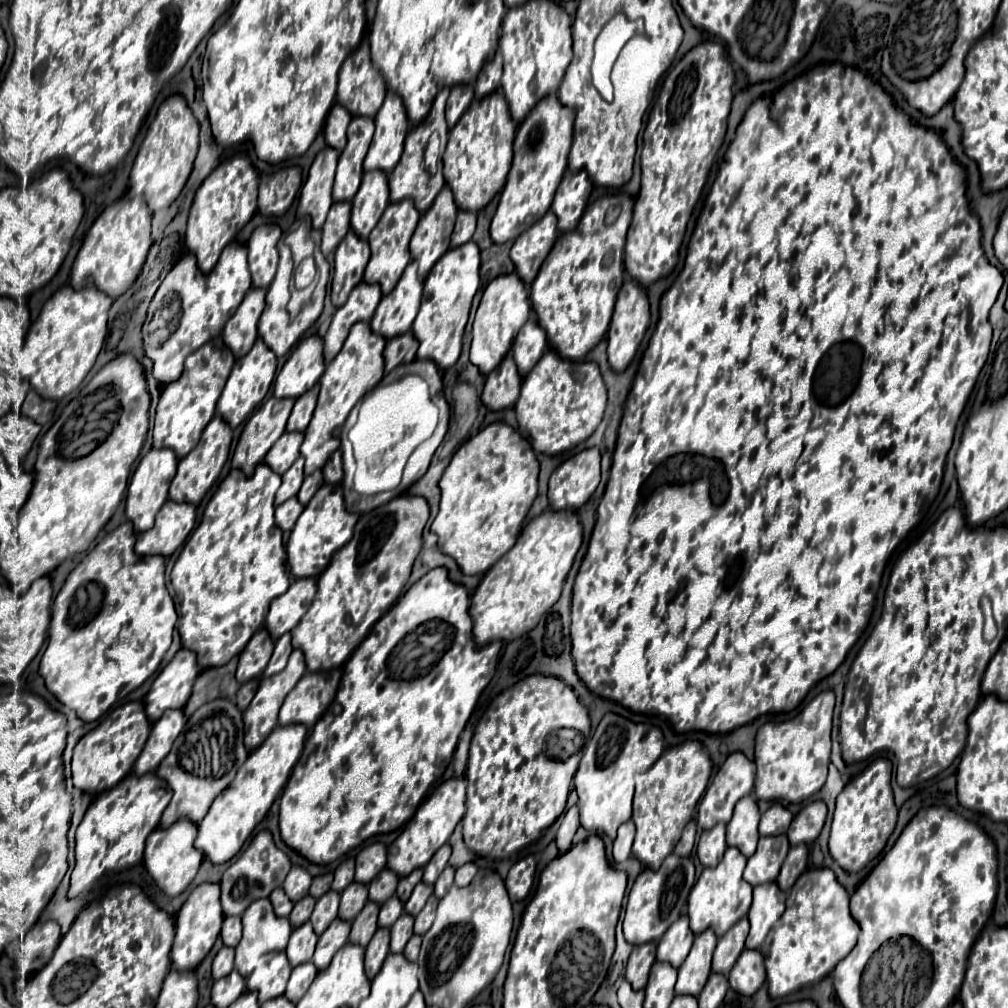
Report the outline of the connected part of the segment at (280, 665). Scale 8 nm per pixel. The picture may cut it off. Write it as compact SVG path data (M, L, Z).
M285 633L285 635L281 635L281 639L277 639L273 657L271 657L271 661L269 661L269 665L267 665L267 669L265 669L263 675L271 677L271 675L283 671L285 665L287 665L287 659L291 655L291 651L293 651L293 647L291 647L291 635Z

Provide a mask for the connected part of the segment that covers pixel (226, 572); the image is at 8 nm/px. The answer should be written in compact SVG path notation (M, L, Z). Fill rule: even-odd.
M265 463L255 469L253 477L245 477L239 469L233 469L217 487L215 495L207 503L203 521L193 531L179 559L175 561L171 585L175 587L175 608L177 614L181 615L177 629L181 633L183 647L197 653L197 663L201 669L227 665L235 655L239 655L253 633L263 625L269 603L289 589L283 532L276 526L273 517L273 499L279 485L279 475Z

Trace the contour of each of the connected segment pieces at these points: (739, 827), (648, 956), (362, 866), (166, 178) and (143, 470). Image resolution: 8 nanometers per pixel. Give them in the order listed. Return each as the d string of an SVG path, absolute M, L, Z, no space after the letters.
M743 797L733 811L733 819L727 823L727 845L737 847L745 857L751 857L757 849L759 833L759 809L751 797Z
M645 943L643 947L633 947L625 977L635 991L645 989L645 985L647 985L649 969L655 963L655 949L657 949L657 943Z
M373 843L363 847L357 855L355 881L367 885L371 879L375 879L375 875L385 869L385 861L387 861L385 855L387 855L387 849L383 843Z
M171 95L157 109L157 117L151 123L137 159L131 169L129 197L143 197L151 211L167 209L183 191L199 149L199 123L181 95Z
M151 449L139 461L129 483L129 493L127 493L127 503L125 503L125 515L133 521L135 531L149 531L153 527L157 511L167 501L167 491L169 491L171 479L175 477L175 471L177 471L177 457L171 449Z

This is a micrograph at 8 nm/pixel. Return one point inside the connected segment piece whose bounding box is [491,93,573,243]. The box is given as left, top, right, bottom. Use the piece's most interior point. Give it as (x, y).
(544, 139)

